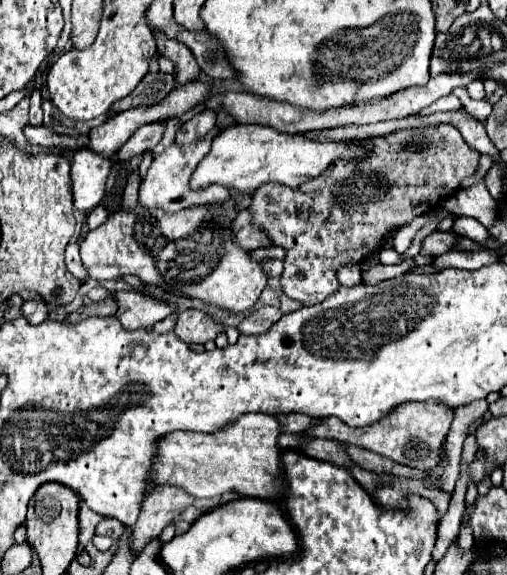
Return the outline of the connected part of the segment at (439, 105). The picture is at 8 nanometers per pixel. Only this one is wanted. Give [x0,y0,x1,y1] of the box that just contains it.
[421,95,461,115]

